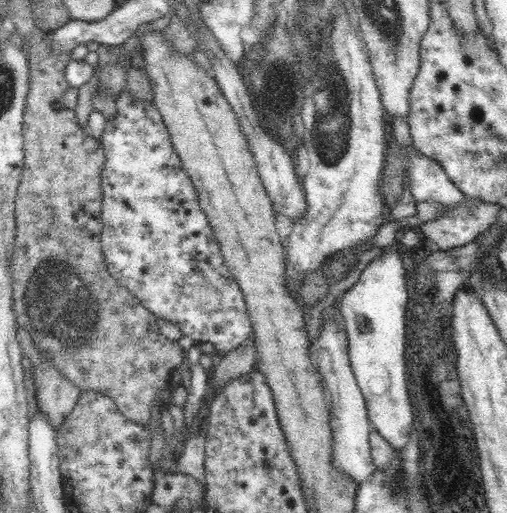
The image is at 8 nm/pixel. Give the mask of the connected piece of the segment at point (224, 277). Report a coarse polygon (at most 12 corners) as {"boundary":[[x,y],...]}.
{"boundary":[[153,101],[99,140],[109,273],[223,356],[252,335]]}

